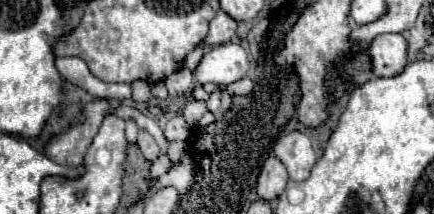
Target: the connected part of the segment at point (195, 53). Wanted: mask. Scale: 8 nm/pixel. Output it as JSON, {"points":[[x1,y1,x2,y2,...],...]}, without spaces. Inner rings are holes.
{"points":[[199,44,195,50,191,50,191,52,187,54,187,58,185,58,185,66,187,66,191,72,193,72,193,70,195,70,195,66,199,64,199,60,201,60,203,52,205,52,205,46,203,46,203,44]]}

